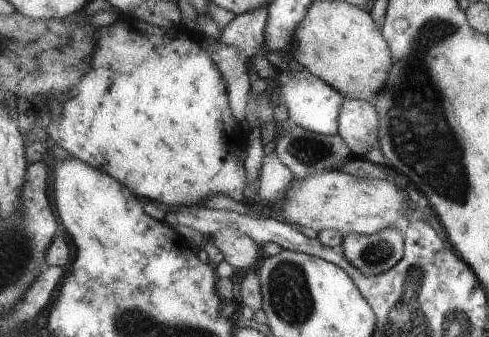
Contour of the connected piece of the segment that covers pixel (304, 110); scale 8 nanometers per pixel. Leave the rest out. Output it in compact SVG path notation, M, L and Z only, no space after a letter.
M307 70L292 73L282 72L276 80L279 81L278 104L284 105L288 110L292 123L321 135L339 134L339 118L346 98L342 93Z

